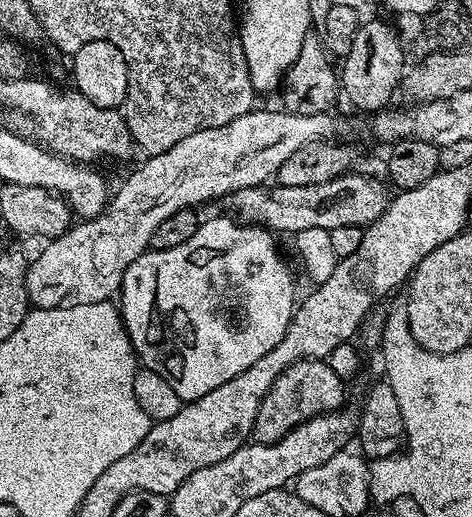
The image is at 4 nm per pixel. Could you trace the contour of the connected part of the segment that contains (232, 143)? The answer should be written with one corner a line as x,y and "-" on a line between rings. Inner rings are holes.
254,109
246,113
243,117
235,117
235,121
227,121
227,125
219,125
215,129
199,129
199,133
191,133
191,137
183,137
183,141
179,141
179,145
171,145
171,149
167,149
163,153
159,153
158,155
151,155
148,156
144,161
146,162
145,164
142,165
142,167
137,167
134,169
133,172
130,173
129,176
126,177
125,180
122,181
121,183
121,188
114,190
112,192
111,198
108,203
105,205
104,211
101,211
98,213
98,215
95,216
93,219
86,219
84,221
77,221
70,226
69,230
64,231
61,236
59,236
58,239
51,239
48,240
44,244
45,248
42,249
41,252
38,253
37,256
34,257
32,256
31,262
26,266
25,268
25,284
27,285
27,293
29,294
29,301
30,304
34,308
39,308
39,307
70,307
71,305
87,305
88,303
104,303
106,301
112,300
114,296
118,294
121,290
121,282
123,281
123,277
127,273
127,269
129,268
134,261
137,260
137,258
140,257
143,252
150,250
150,245
149,242
151,241
151,237
155,233
155,229
159,229
159,225
163,221
167,221
167,217
171,217
171,213
179,213
180,211
186,210
186,209
197,209
200,208
200,203
207,203
211,199
217,199
217,201
222,200
225,196
230,195
235,191
235,189
247,189
248,187
259,187
265,184
268,184
270,182
271,177
276,176
277,170
279,169
279,165
283,165
283,161
287,161
287,157
291,157
291,153
295,153
299,149
303,149
303,145
311,145
315,141
323,141
324,139
327,140
332,140
334,137
340,136
337,135
340,133
340,131
345,131
349,127
349,123
345,119
340,119
339,116
333,115
337,113
311,113
308,115
307,113
291,113
290,111
286,111
284,109
278,109
278,111
260,111
260,109

